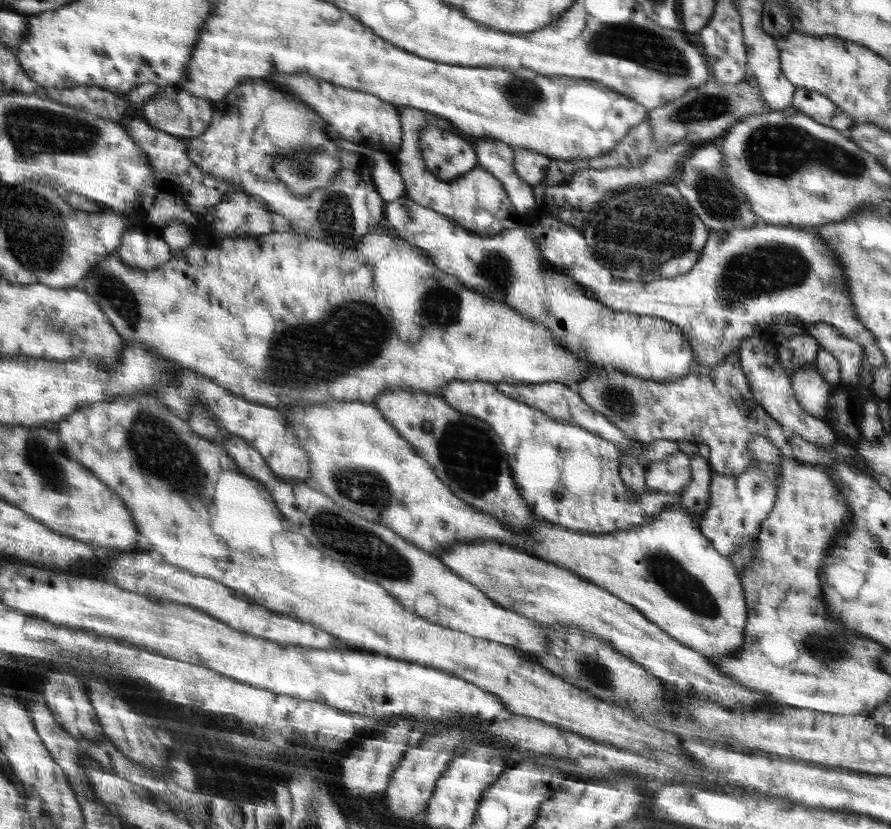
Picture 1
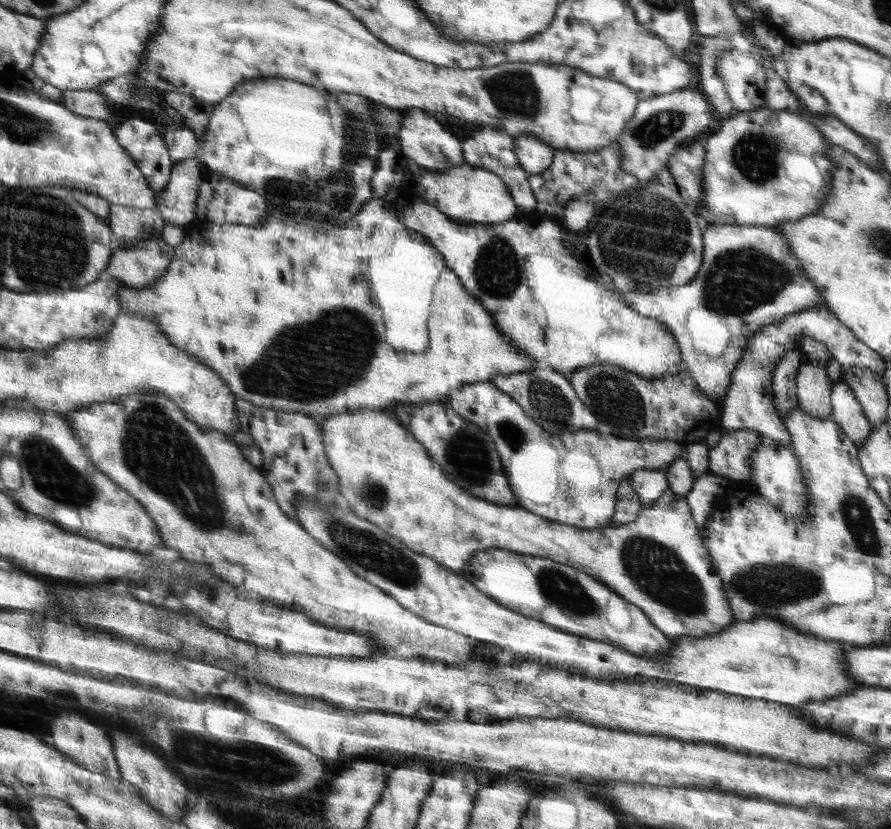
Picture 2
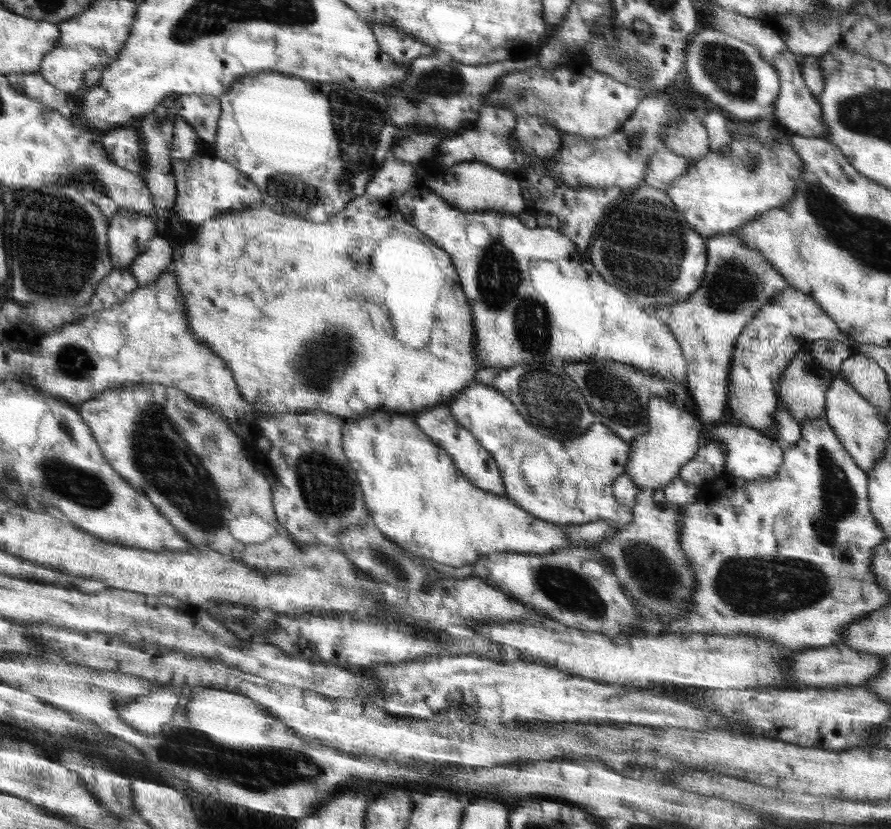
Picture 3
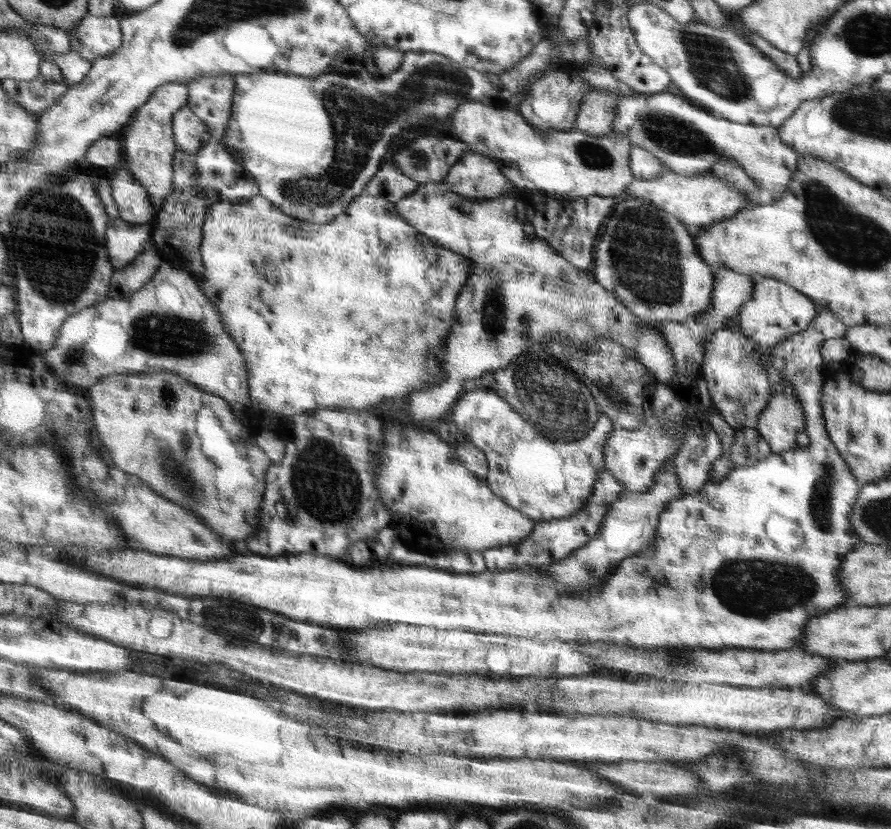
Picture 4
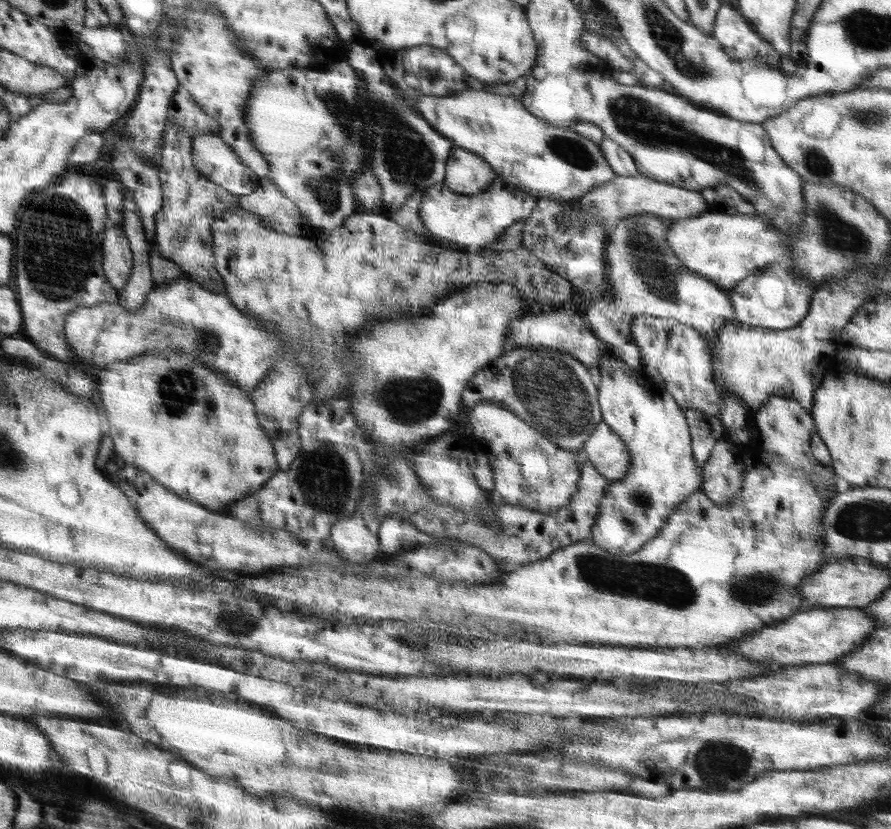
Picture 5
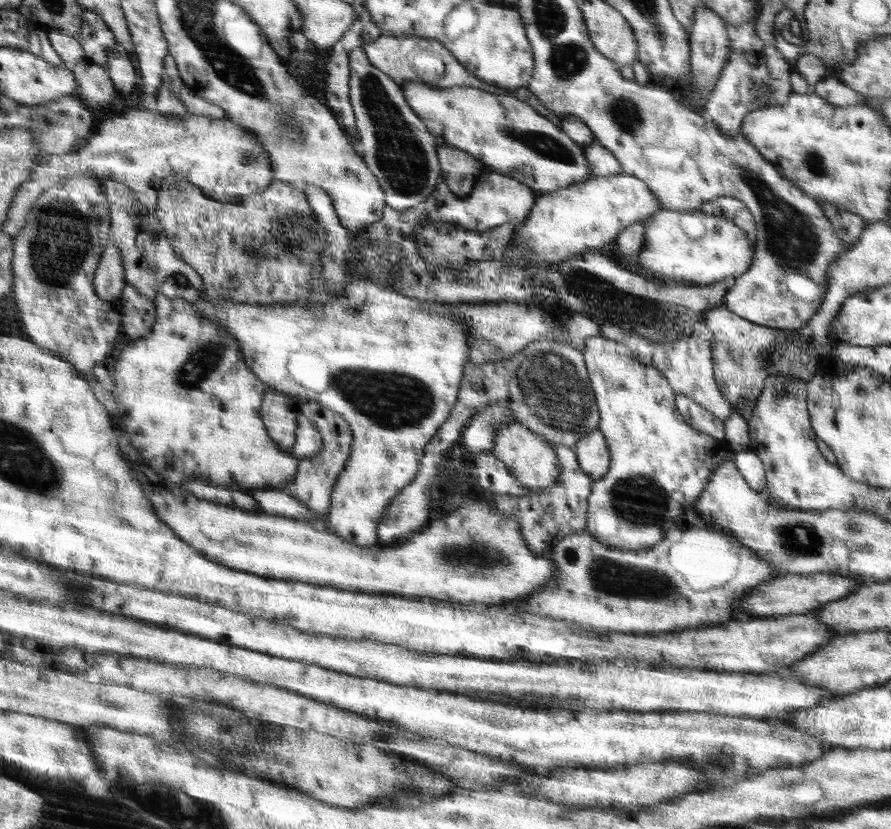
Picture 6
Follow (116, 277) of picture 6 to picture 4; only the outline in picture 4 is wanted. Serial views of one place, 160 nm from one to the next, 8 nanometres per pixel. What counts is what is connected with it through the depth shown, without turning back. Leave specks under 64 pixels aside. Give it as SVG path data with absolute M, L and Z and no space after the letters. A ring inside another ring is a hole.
M120 218L108 229L108 251L114 271L123 270L144 250L152 235L152 225L132 226Z

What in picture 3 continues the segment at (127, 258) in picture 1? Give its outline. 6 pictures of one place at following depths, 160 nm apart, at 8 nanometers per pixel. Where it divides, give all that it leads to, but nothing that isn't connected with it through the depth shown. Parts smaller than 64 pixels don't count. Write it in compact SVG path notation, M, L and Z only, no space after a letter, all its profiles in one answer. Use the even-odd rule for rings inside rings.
M161 235L149 241L148 248L126 268L133 273L139 286L154 284L165 272L174 268L175 244Z

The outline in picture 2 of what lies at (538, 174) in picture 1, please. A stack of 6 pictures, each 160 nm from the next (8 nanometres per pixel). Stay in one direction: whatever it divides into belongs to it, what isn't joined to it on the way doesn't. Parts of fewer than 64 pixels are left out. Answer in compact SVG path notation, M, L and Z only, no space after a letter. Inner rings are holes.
M518 135L513 138L514 150L521 167L527 172L538 174L552 164L555 149L534 135Z

